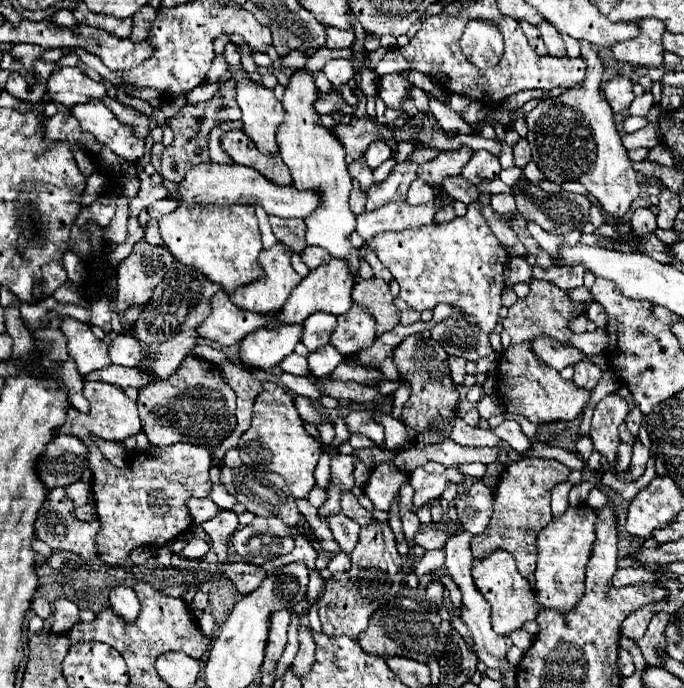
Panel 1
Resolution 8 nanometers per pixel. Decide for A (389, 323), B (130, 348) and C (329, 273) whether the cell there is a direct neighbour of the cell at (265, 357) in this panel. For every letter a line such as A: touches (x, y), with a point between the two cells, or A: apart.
A: apart
B: apart
C: touches (287, 322)

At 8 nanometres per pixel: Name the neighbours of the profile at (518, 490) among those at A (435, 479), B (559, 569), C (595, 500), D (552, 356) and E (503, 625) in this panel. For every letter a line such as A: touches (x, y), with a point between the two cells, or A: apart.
A: apart
B: touches (536, 550)
C: apart
D: apart
E: touches (512, 557)

